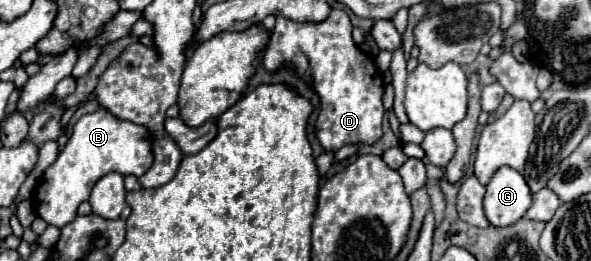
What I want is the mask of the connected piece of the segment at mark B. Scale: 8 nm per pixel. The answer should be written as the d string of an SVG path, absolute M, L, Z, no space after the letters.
M105 108L81 116L73 126L73 134L69 136L59 158L45 170L31 196L31 200L35 200L37 204L37 214L47 224L63 228L65 224L77 218L79 204L89 200L93 184L105 174L117 172L123 176L127 174L133 174L137 178L143 176L153 164L151 142L147 136L149 132L145 126L119 120Z

